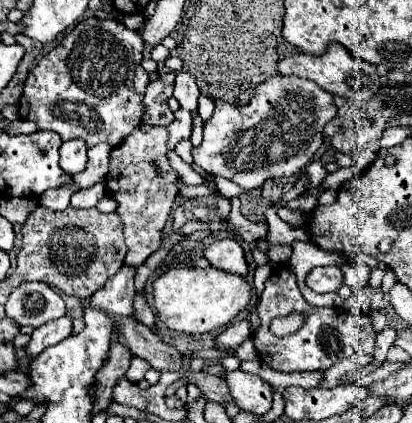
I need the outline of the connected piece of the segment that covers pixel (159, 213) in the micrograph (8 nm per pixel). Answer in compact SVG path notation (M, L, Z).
M177 72L175 78L175 92L173 96L181 104L183 110L175 112L175 120L169 126L153 126L147 130L135 128L125 142L113 148L111 152L111 164L109 164L109 174L107 174L107 192L117 200L117 214L123 220L123 232L125 232L125 244L127 244L127 256L125 256L125 266L135 268L141 266L147 256L151 256L155 250L161 246L161 230L173 210L175 198L179 194L177 182L179 176L177 172L169 166L167 162L167 152L175 148L175 144L181 138L191 136L191 114L189 110L197 108L197 98L199 98L199 88L195 84L195 78L189 76L187 72Z

